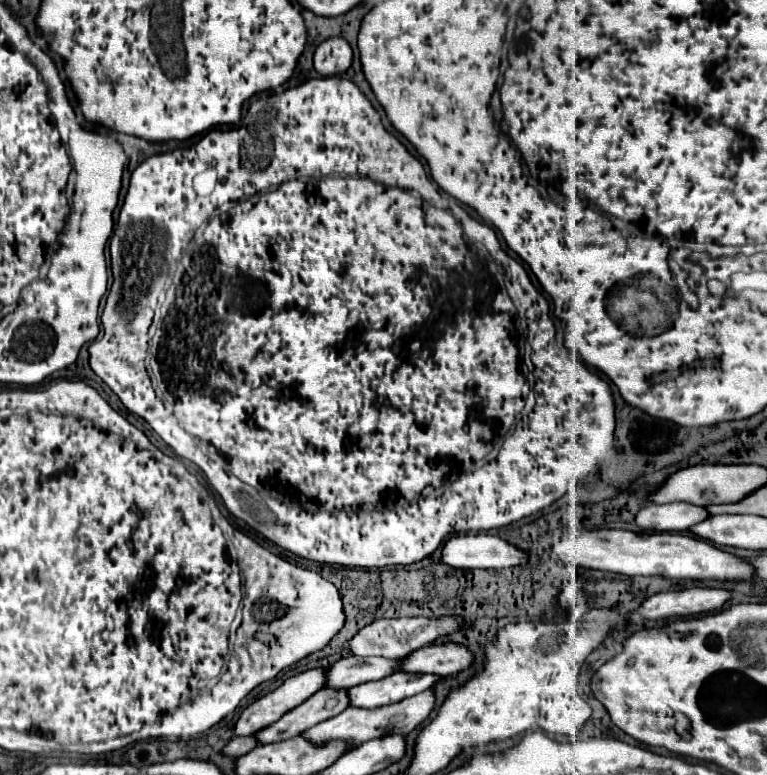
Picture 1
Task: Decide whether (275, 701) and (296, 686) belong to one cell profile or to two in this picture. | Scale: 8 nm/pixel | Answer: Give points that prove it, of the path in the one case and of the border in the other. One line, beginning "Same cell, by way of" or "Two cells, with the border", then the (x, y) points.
Same cell, by way of (286, 698)

